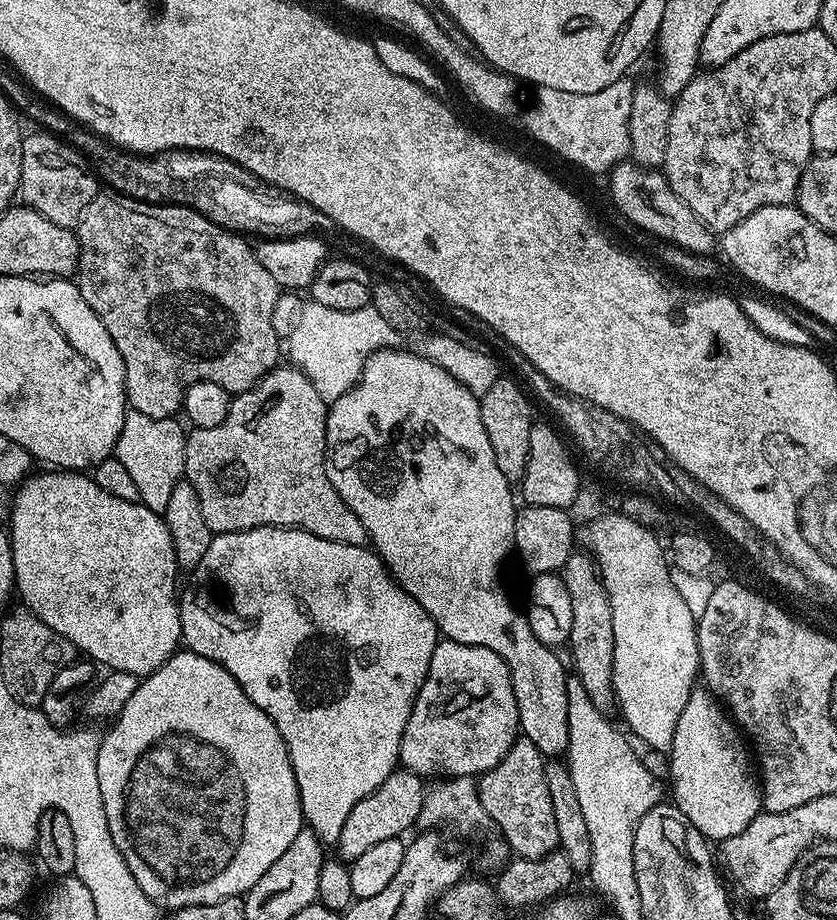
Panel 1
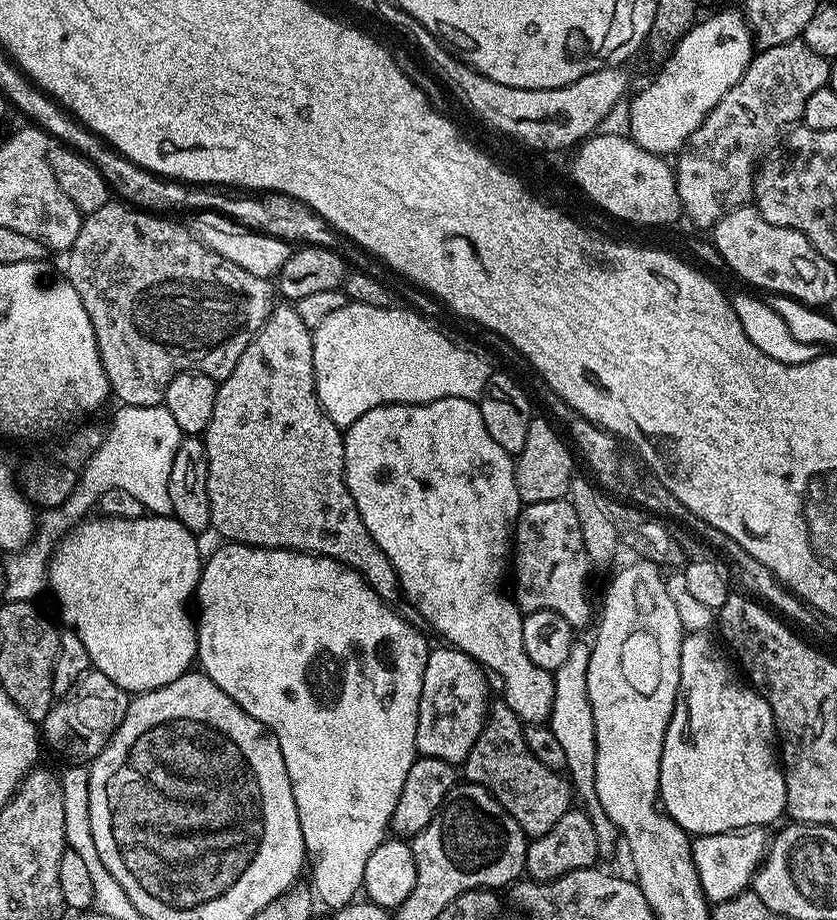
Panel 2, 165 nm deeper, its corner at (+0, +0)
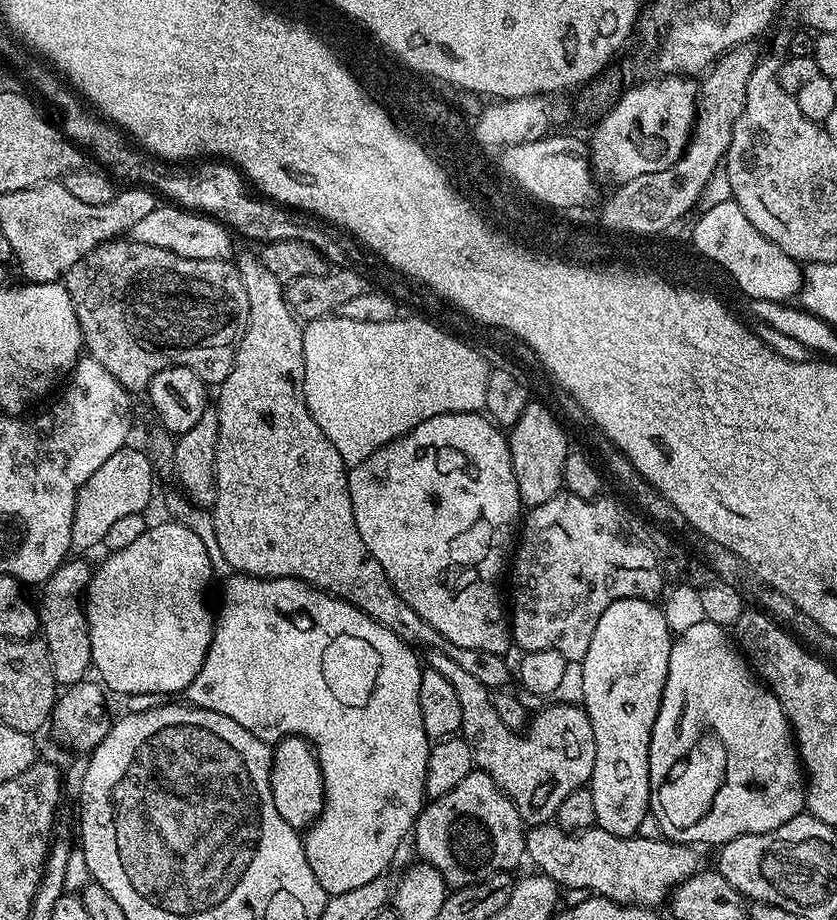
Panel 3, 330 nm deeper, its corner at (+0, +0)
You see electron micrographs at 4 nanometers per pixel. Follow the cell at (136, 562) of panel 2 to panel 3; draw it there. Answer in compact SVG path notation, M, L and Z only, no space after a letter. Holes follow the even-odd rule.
M167 522L146 529L142 538L130 542L117 552L108 552L92 573L86 597L86 615L92 668L99 683L109 693L121 692L124 696L152 696L155 692L183 693L198 678L212 641L214 616L208 613L204 591L214 580L210 554L202 546L202 538L184 524Z

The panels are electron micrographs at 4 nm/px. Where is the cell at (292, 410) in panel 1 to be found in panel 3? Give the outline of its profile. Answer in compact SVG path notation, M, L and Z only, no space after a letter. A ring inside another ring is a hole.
M252 254L252 256L242 257L241 260L238 260L238 267L242 278L242 287L246 289L246 298L250 306L248 328L244 331L244 337L236 351L234 366L227 378L219 384L217 392L220 393L217 396L215 393L214 396L214 410L218 414L218 446L216 447L216 501L212 504L210 511L214 522L214 534L218 534L218 546L222 549L226 562L230 562L233 573L236 574L294 578L295 580L305 580L308 584L315 585L316 588L323 588L333 596L353 604L355 608L360 608L372 620L386 626L386 630L398 634L398 638L402 638L407 644L413 646L421 644L421 649L424 650L440 648L451 660L458 662L458 666L462 670L468 671L473 678L478 678L478 682L482 682L482 686L486 686L490 690L505 687L511 676L513 679L514 672L513 669L512 672L508 669L508 664L504 661L505 657L501 653L459 648L446 638L442 638L442 634L438 634L438 630L434 630L434 626L430 626L430 622L418 618L415 610L400 597L395 585L386 574L386 570L382 570L382 566L378 566L378 558L374 558L370 554L370 550L366 550L366 542L362 542L362 534L358 534L358 522L354 522L354 510L348 489L349 469L344 463L342 454L338 454L338 450L334 450L334 442L330 442L330 438L326 438L326 434L322 434L322 426L318 426L318 422L314 422L314 418L306 406L306 398L304 397L304 329L301 321L292 313L292 308L286 302L285 285L274 274L270 274L270 270L266 270L259 255Z

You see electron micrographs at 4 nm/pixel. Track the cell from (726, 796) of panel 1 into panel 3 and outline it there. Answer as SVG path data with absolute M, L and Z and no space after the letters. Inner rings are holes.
M709 620L673 639L666 686L650 738L650 816L674 844L723 846L751 832L778 830L806 808L806 777L778 698L758 679L722 626Z

